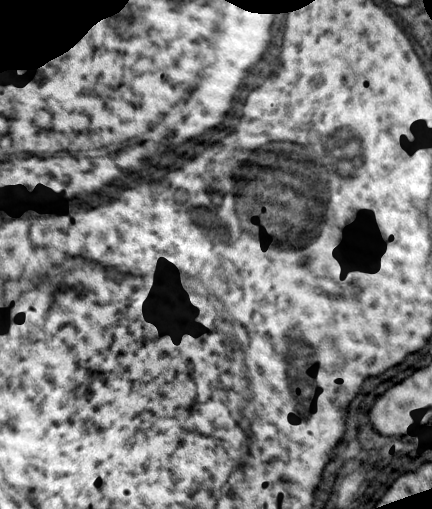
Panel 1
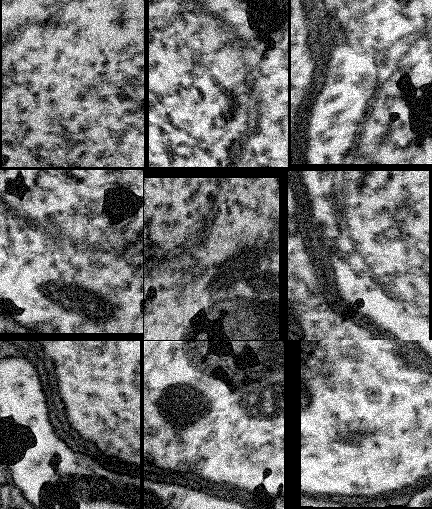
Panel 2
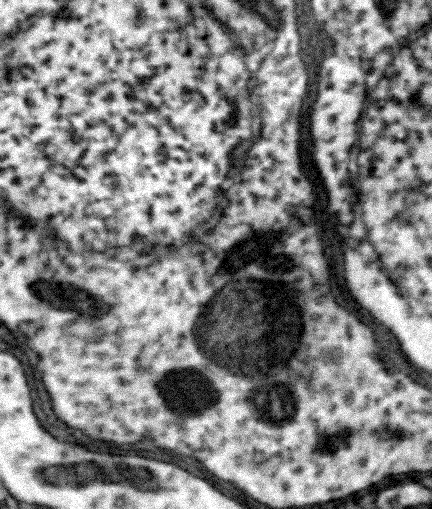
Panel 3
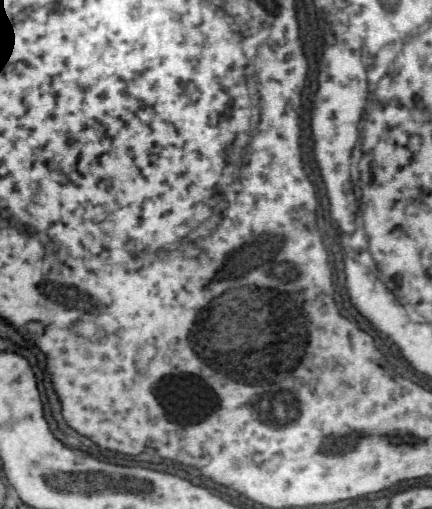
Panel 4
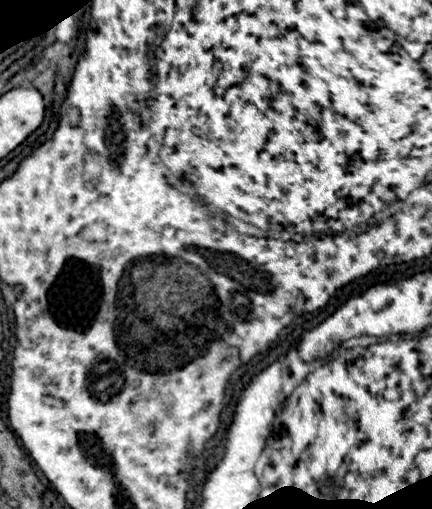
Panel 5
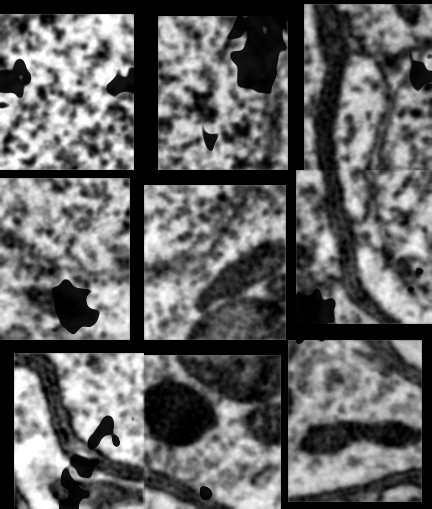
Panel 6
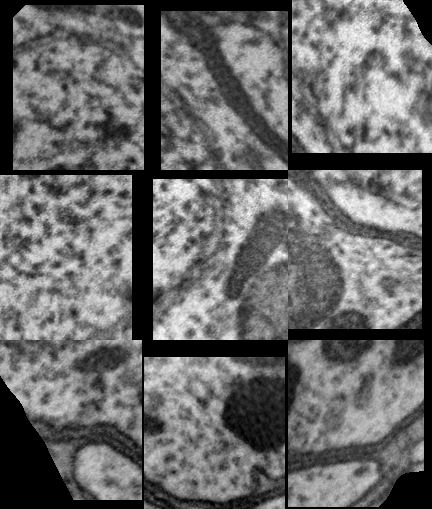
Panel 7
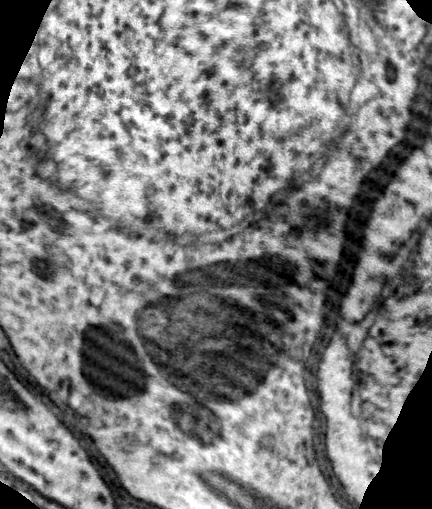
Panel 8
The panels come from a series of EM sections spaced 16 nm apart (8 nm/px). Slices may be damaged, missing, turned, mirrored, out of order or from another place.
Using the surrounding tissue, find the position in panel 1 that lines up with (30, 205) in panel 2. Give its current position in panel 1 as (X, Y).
(234, 440)

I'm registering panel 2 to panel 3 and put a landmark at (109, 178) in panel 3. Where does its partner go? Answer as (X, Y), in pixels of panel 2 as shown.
(112, 176)

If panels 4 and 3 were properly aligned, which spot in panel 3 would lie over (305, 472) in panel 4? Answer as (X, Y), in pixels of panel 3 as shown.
(302, 472)

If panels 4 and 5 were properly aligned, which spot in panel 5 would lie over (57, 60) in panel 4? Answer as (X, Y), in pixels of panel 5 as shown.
(315, 33)

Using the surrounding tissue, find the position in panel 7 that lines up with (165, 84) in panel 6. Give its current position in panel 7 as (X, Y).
(64, 132)

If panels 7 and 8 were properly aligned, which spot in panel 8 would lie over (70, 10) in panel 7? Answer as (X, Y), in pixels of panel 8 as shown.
(361, 7)

